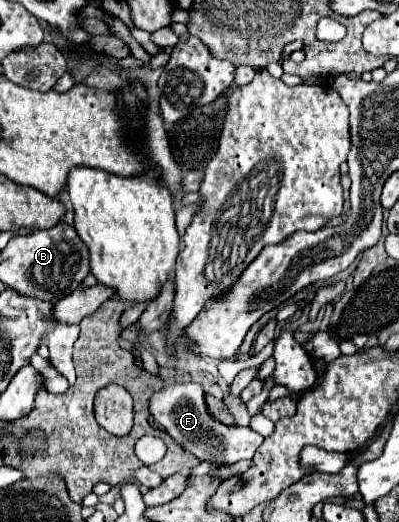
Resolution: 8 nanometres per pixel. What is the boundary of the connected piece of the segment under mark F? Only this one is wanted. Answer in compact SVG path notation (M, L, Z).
M178 383L160 389L152 395L150 413L186 453L192 453L200 461L210 461L214 465L230 465L242 459L252 459L264 441L264 437L254 433L250 427L224 425L214 419L208 411L204 389L198 383Z

